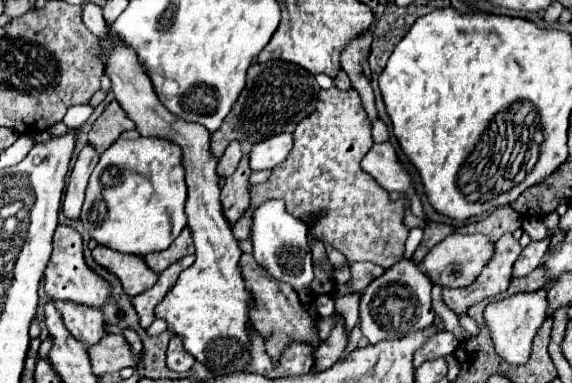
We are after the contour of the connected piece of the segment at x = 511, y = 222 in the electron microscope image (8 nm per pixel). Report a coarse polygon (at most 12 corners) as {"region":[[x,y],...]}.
{"region":[[497,207],[485,219],[455,230],[499,241],[521,227],[521,215],[511,207]]}

